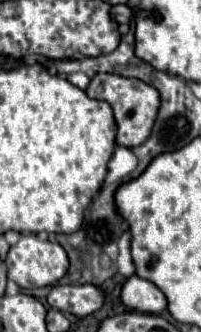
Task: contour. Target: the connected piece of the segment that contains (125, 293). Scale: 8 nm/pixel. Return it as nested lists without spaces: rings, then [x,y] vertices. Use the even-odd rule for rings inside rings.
[[[137,275],[129,277],[121,291],[121,301],[143,313],[161,313],[167,307],[167,299],[151,281],[141,279]]]

